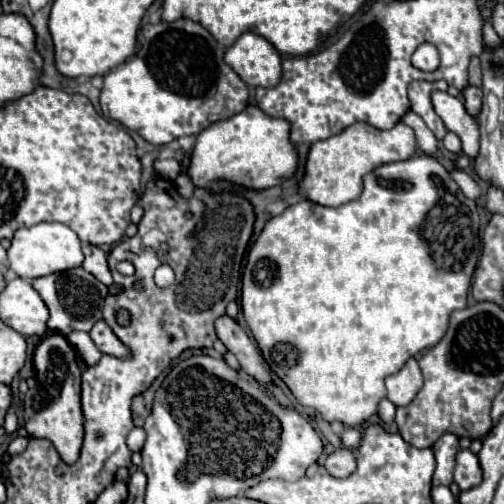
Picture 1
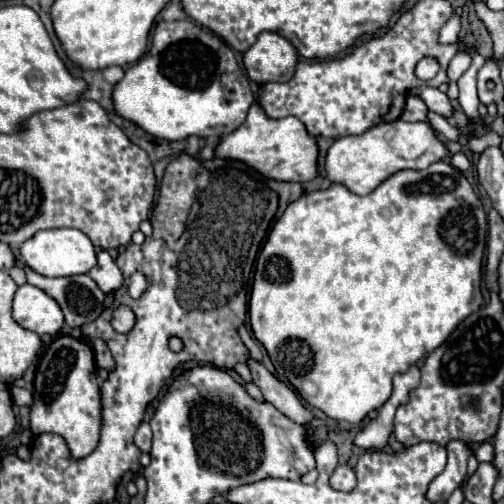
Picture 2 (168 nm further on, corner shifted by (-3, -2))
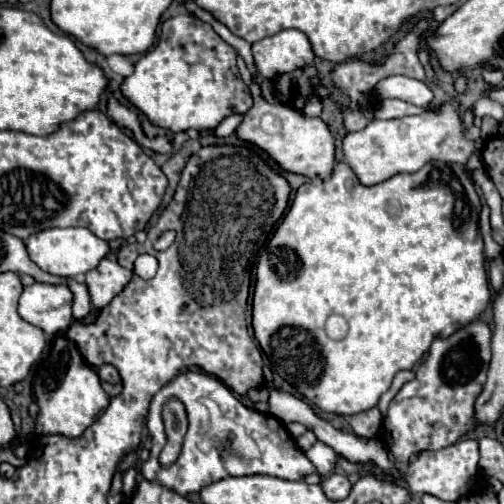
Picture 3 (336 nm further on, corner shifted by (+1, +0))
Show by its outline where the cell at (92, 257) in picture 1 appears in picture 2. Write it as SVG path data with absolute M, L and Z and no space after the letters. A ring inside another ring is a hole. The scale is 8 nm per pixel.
M106 250L98 252L98 264L90 270L90 278L98 284L98 288L104 294L116 292L124 284L120 268L116 266L116 262L112 260L112 256Z

